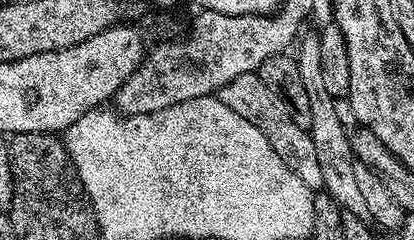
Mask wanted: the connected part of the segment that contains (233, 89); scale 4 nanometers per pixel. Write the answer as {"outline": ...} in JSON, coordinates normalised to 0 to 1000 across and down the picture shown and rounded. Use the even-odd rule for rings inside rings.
{"outline":[[[623,304],[563,321],[563,338],[553,338],[553,354],[531,371],[524,404],[536,429],[553,438],[553,454],[563,454],[563,471],[592,488],[592,504],[621,521],[621,538],[630,538],[630,554],[640,554],[650,604],[659,604],[659,638],[669,638],[669,654],[679,654],[688,692],[708,721],[717,721],[717,738],[727,738],[727,754],[737,754],[737,771],[754,804],[768,800],[778,783],[775,683],[766,675],[766,621],[756,621],[749,542],[717,521],[717,504],[708,504],[708,488],[698,488],[686,429],[640,358],[640,338],[630,338]]]}

